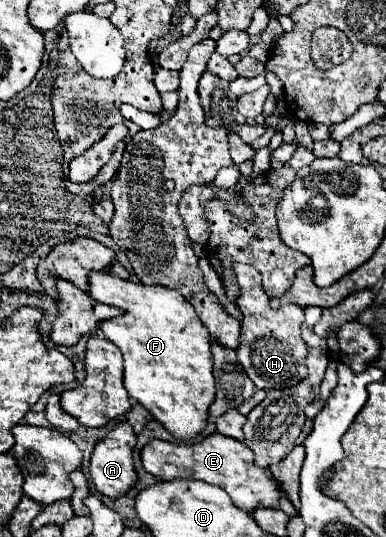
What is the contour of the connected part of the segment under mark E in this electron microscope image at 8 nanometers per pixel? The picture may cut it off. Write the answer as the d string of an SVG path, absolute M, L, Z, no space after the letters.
M218 432L206 436L198 444L172 444L172 442L152 440L142 450L142 464L146 472L154 474L160 480L176 480L176 478L202 480L220 486L228 492L232 502L246 512L254 512L256 508L280 508L282 488L274 484L270 472L266 474L264 468L254 464L254 454L244 442L226 438Z

